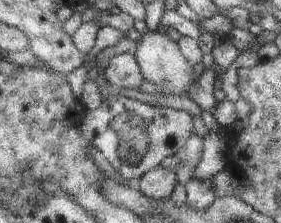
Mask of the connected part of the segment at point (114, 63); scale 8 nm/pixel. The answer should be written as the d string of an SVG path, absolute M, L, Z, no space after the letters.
M127 52L114 56L104 74L116 88L140 88L146 82L135 54Z

